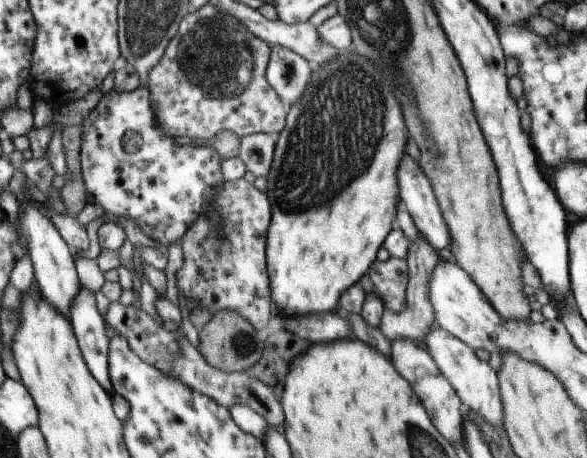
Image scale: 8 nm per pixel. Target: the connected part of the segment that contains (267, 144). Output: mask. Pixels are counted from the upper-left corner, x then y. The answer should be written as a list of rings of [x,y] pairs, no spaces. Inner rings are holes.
[[[252,133],[241,138],[239,159],[255,177],[266,176],[273,157],[275,142],[266,133]]]

